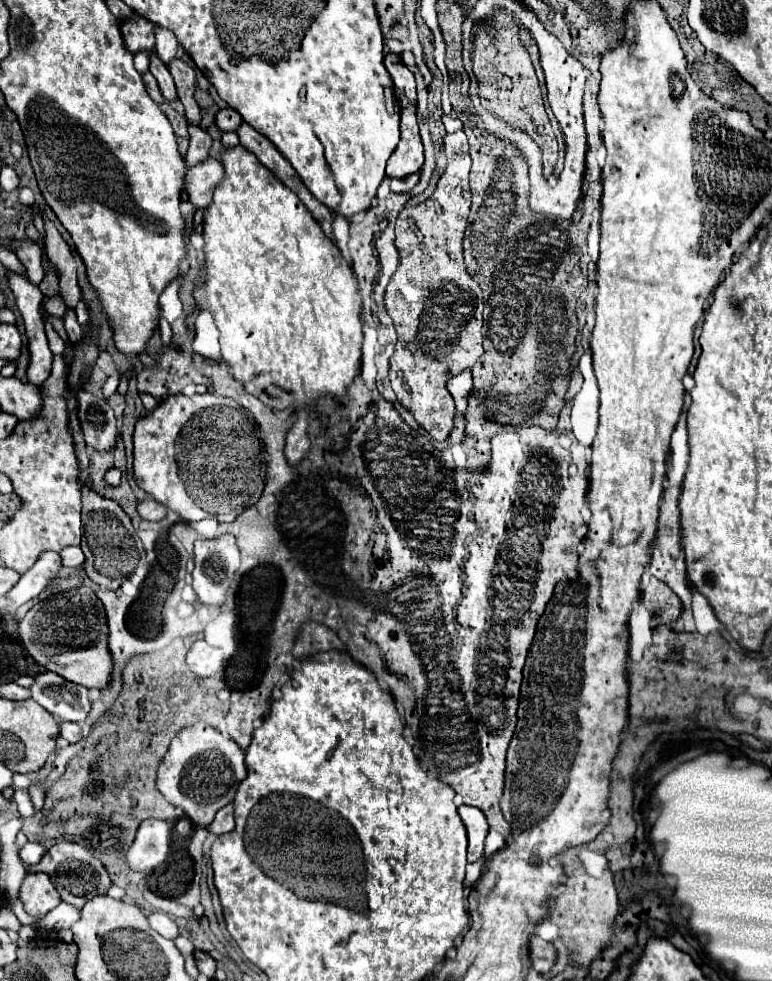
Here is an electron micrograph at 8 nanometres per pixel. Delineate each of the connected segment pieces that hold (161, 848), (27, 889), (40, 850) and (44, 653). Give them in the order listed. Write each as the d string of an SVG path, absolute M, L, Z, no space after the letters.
M143 820L127 852L127 862L133 870L153 870L167 858L169 844L171 824L167 820Z
M43 872L25 876L21 886L21 900L25 904L25 912L35 918L43 918L49 910L53 910L61 902L49 876Z
M27 842L27 844L19 850L21 862L23 862L25 866L37 864L37 862L43 858L43 854L45 854L45 848L43 848L41 844L37 844L37 842Z
M79 588L65 590L59 594L53 594L41 602L37 602L21 620L19 624L19 636L27 648L27 652L35 658L37 664L43 668L61 674L65 680L87 686L87 688L105 688L111 682L113 674L113 658L111 650L107 646L107 618L103 604L99 598L85 598L85 594Z

